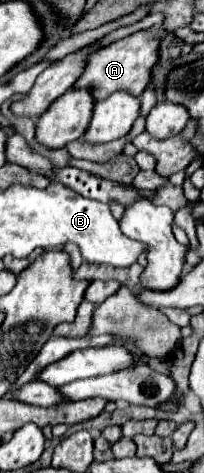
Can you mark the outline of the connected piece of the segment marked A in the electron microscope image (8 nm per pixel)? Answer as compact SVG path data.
M138 31L134 35L128 35L120 41L110 43L108 47L100 47L88 57L88 63L80 75L80 79L72 85L72 89L88 89L94 101L102 101L114 91L126 91L134 97L138 97L150 79L150 69L156 63L156 49L166 39L164 31Z

